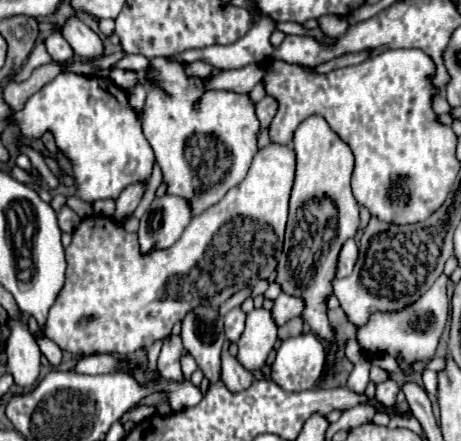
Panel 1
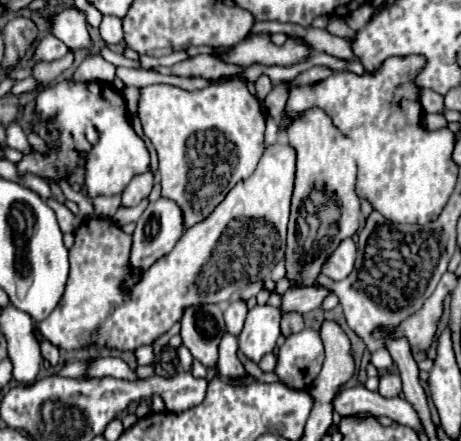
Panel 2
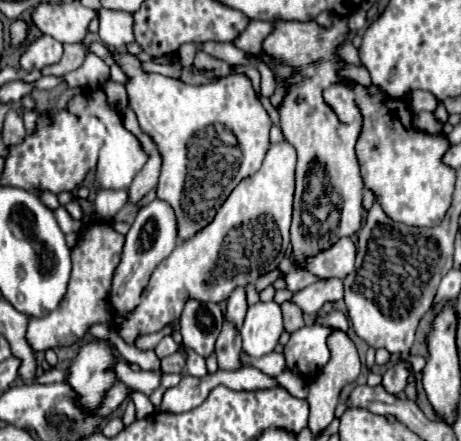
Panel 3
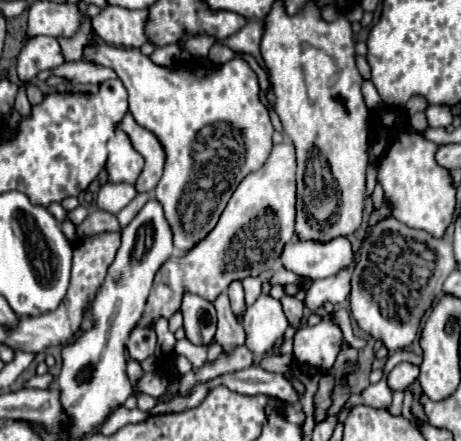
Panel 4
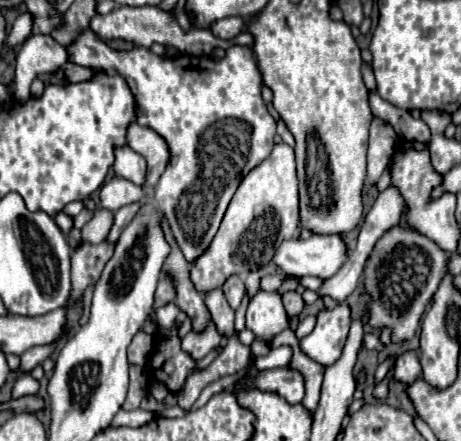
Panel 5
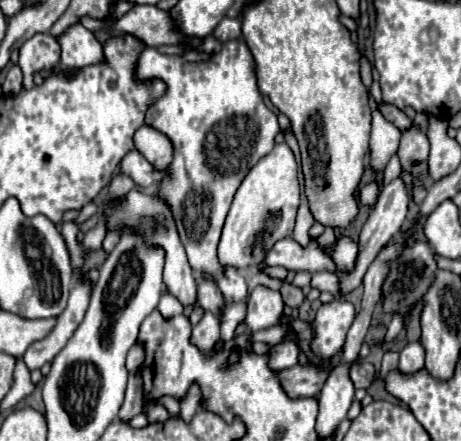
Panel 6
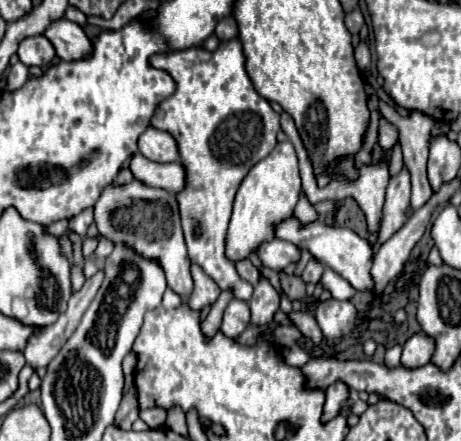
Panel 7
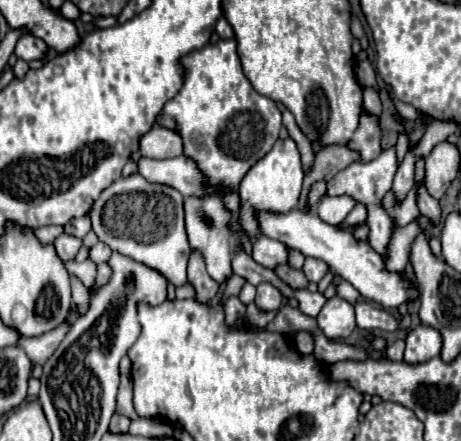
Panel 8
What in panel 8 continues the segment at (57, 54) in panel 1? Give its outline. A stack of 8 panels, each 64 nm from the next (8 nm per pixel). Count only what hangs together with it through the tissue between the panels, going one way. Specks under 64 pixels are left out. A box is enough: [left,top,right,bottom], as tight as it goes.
[14,34,48,62]

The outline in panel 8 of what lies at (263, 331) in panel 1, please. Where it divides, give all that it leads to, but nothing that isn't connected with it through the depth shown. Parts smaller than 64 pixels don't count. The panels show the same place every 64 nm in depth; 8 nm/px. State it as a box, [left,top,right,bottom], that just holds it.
[254,282,282,312]

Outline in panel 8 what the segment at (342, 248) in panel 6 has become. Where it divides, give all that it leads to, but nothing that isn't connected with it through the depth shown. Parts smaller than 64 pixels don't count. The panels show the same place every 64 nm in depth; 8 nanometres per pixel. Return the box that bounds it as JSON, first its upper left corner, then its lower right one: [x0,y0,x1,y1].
[258,210,418,308]

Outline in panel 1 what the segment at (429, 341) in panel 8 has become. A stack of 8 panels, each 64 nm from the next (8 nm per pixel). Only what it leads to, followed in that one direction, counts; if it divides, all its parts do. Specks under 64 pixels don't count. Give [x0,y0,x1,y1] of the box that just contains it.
[376,380,400,408]

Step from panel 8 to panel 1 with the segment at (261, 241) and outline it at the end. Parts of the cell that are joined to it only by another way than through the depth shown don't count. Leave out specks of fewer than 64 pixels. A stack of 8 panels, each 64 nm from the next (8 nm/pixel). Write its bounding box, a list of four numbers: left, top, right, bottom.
[336,240,358,278]

